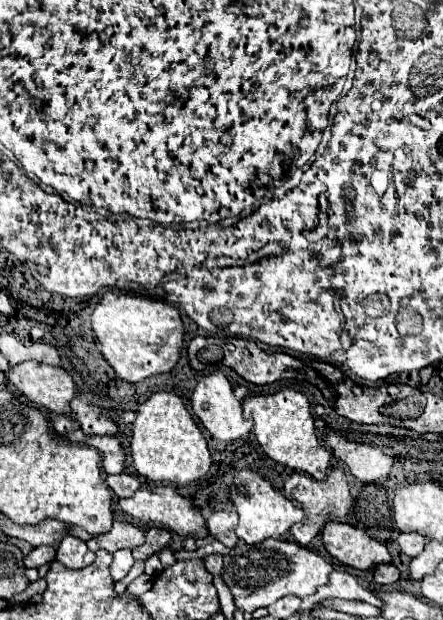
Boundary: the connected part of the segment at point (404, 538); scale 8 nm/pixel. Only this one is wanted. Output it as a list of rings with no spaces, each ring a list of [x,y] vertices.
[[[417,532],[399,534],[397,542],[399,542],[403,554],[407,554],[407,556],[411,556],[411,558],[417,556],[417,554],[421,554],[421,552],[423,552],[423,546],[425,546],[425,538],[423,538],[421,534],[417,534]]]

